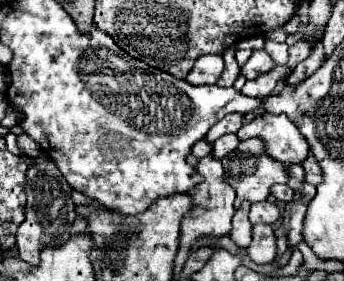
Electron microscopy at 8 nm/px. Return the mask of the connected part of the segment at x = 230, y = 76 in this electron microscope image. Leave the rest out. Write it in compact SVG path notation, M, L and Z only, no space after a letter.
M229 47L229 51L223 51L223 59L225 59L225 69L223 69L223 75L219 77L217 85L231 87L239 75L239 65L235 61L235 47Z

